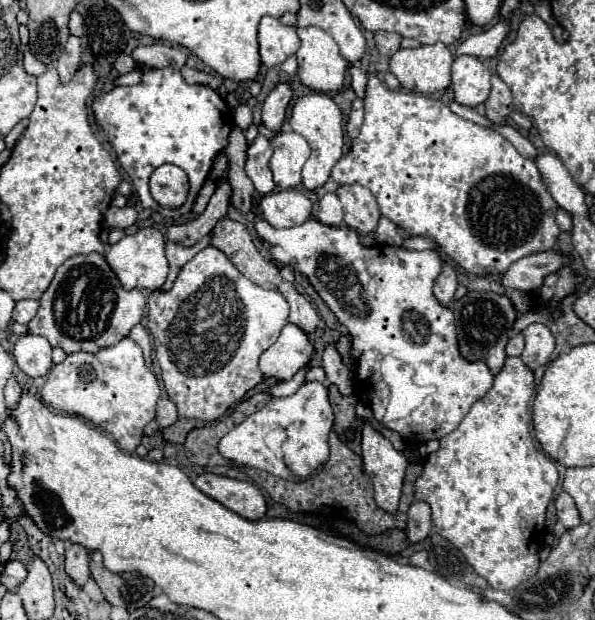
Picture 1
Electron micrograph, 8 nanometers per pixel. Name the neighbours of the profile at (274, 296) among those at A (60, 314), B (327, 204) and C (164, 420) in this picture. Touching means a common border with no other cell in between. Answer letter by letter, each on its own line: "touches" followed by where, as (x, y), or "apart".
A: touches (145, 306)
B: apart
C: touches (173, 403)

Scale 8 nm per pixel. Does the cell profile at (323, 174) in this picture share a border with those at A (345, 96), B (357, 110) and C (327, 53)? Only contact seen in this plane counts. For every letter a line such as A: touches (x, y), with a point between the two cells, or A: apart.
A: touches (339, 108)
B: touches (344, 128)
C: touches (320, 91)

